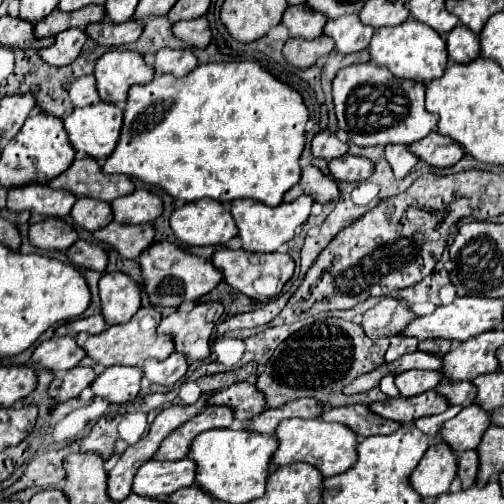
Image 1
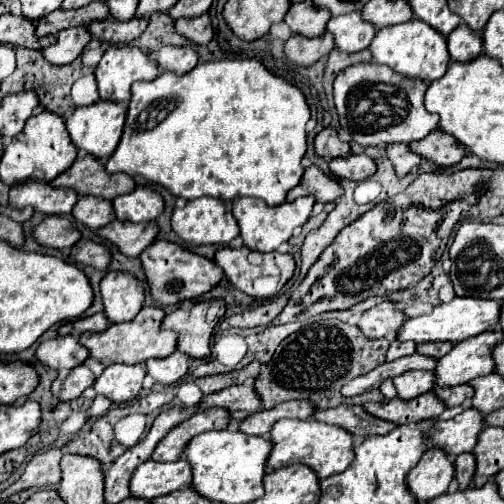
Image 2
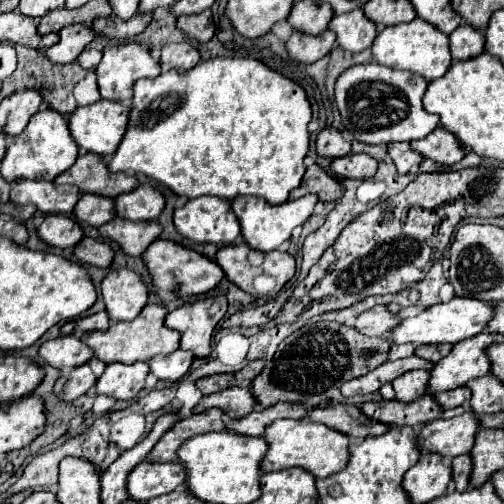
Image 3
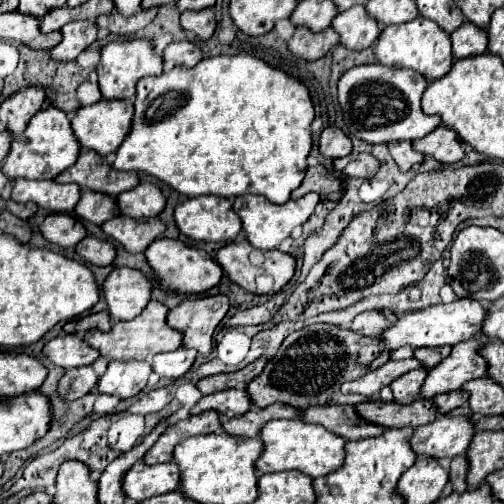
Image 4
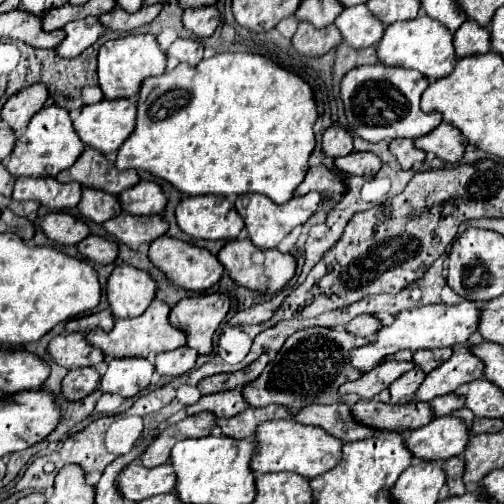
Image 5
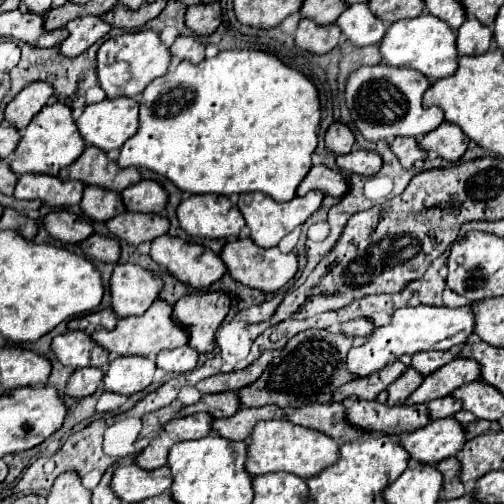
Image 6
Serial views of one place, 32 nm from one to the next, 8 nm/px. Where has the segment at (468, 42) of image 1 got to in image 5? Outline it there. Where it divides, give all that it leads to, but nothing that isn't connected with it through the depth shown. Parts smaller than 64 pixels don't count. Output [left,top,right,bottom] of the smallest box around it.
[454,20,490,58]

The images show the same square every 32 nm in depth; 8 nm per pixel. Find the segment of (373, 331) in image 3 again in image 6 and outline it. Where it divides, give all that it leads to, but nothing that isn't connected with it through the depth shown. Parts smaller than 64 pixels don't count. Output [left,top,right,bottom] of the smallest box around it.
[340,318,374,338]

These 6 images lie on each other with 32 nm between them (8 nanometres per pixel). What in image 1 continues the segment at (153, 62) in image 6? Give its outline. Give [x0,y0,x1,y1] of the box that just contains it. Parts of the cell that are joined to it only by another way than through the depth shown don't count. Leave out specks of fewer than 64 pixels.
[94,50,154,102]

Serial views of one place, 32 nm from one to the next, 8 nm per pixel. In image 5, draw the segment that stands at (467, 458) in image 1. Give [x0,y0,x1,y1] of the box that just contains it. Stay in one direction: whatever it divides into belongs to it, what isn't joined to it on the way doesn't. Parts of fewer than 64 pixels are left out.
[444,456,466,496]

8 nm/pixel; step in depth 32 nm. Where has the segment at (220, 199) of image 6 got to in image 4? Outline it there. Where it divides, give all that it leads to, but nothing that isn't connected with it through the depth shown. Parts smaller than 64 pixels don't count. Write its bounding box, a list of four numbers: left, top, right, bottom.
[174,196,242,242]

